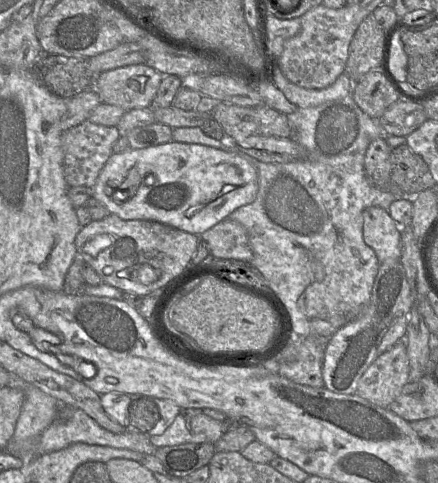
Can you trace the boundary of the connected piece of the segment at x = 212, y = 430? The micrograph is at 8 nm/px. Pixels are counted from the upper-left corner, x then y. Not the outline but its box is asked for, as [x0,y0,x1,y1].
[149,409,223,447]

